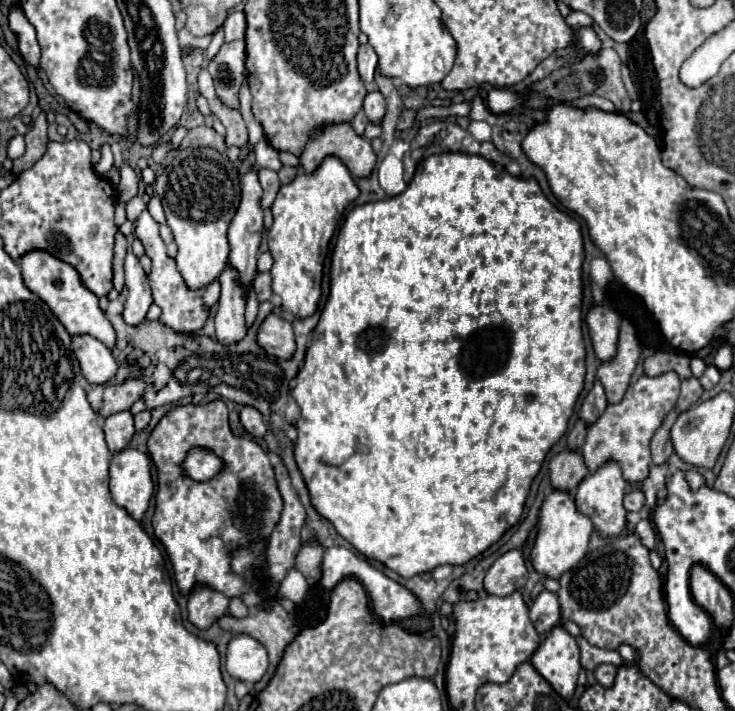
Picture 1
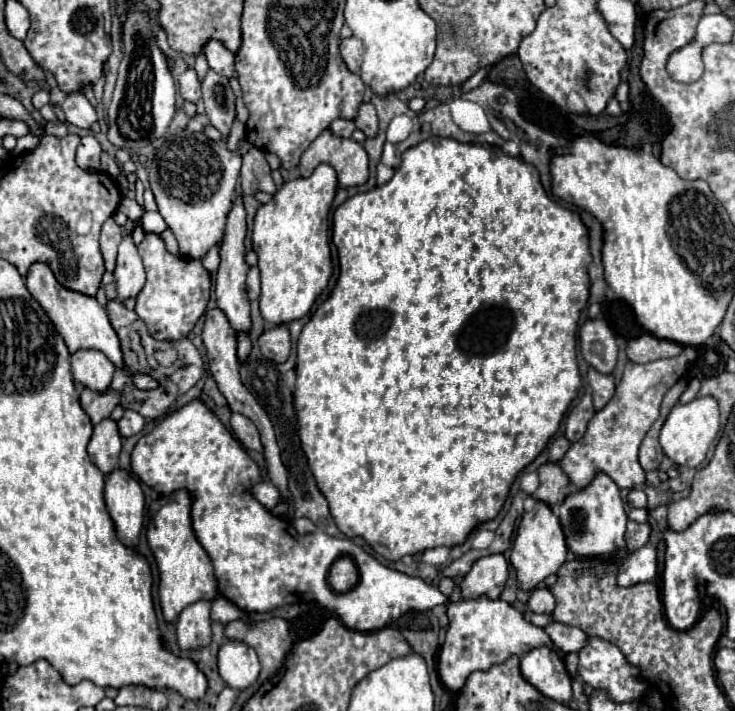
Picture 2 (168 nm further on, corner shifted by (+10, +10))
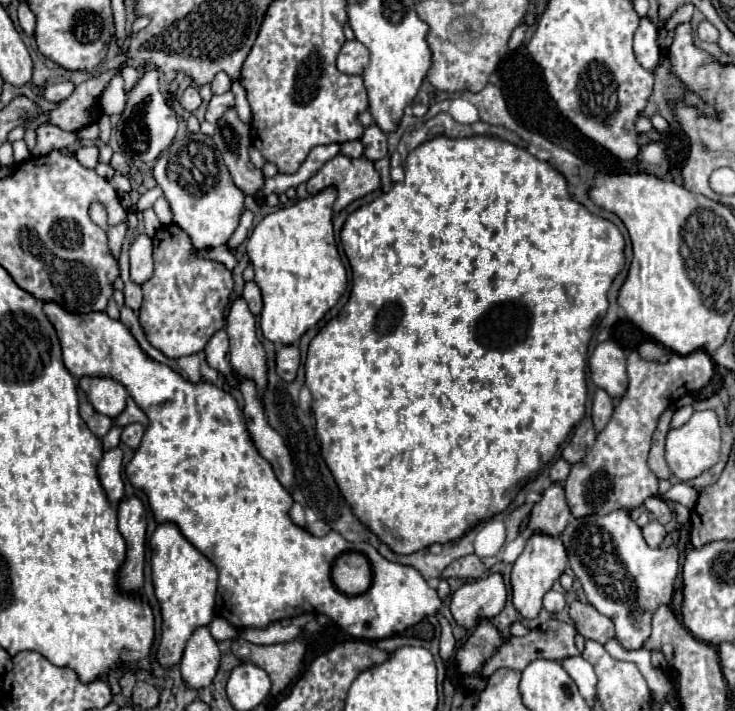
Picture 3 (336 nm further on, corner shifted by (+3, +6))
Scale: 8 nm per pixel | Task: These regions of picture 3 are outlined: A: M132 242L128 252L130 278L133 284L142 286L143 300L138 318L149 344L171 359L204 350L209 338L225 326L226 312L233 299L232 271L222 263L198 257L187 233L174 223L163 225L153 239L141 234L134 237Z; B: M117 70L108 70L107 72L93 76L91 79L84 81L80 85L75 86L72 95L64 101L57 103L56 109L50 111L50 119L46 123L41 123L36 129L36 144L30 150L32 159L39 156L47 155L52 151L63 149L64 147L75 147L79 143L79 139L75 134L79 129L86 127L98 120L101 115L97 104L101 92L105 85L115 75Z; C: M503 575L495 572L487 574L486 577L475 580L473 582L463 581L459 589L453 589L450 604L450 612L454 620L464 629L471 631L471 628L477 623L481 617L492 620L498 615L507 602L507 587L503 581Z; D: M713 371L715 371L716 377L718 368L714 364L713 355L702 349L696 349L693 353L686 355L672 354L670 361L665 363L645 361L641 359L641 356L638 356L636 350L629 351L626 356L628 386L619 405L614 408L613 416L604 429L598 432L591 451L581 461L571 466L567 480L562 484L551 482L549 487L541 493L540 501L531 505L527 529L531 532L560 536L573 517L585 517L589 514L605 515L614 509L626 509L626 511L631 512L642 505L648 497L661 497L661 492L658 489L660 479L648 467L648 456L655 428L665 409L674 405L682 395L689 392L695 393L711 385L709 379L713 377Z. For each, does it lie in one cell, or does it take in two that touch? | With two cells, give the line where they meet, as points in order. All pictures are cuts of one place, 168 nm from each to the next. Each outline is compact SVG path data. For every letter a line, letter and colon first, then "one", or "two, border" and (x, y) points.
A: two, border (152, 239), (153, 271), (152, 275), (141, 285)
B: two, border (48, 122), (50, 121), (65, 130), (74, 132)
C: one
D: two, border (562, 484), (564, 495), (573, 516)

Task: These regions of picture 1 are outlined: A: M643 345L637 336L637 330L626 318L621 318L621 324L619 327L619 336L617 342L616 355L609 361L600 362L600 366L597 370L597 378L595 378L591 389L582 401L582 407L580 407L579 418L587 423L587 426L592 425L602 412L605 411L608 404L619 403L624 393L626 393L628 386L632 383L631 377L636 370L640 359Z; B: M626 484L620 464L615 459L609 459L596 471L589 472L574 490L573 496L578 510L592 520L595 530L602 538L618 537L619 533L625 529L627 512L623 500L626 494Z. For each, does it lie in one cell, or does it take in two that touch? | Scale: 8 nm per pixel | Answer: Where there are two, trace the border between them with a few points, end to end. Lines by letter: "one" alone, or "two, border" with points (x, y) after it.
A: two, border (596, 378), (603, 386), (608, 403)
B: one

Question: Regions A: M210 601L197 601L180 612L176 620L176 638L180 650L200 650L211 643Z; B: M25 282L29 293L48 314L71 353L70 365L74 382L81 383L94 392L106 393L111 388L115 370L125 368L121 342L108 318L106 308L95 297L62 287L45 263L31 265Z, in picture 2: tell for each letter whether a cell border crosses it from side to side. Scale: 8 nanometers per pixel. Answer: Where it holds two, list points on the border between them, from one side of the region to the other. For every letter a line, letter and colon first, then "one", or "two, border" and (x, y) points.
A: one
B: two, border (71, 354), (78, 349), (96, 349), (116, 368)

